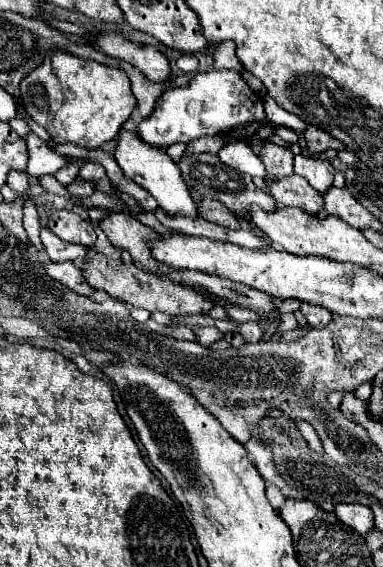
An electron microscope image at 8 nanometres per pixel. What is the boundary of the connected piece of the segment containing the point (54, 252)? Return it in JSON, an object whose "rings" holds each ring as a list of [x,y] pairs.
{"rings":[[[41,228],[41,242],[43,242],[43,248],[49,254],[49,258],[55,260],[55,262],[77,260],[77,258],[83,258],[87,254],[87,248],[85,246],[63,242],[49,228]]]}

